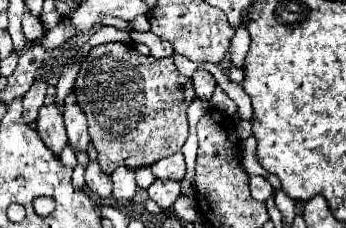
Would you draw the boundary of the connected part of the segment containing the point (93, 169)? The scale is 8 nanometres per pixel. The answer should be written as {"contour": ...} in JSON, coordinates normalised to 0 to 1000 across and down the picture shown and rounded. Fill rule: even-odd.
{"contour":[[[257,702],[251,746],[246,746],[246,798],[263,825],[263,842],[286,851],[292,868],[303,868],[303,860],[321,851],[321,816],[327,816],[321,807],[321,781],[292,754],[280,702]]]}

